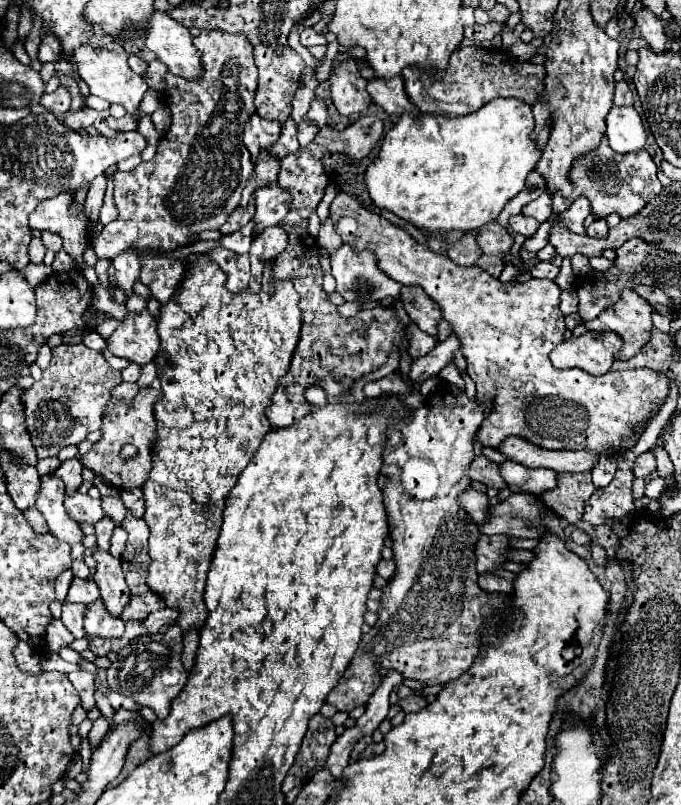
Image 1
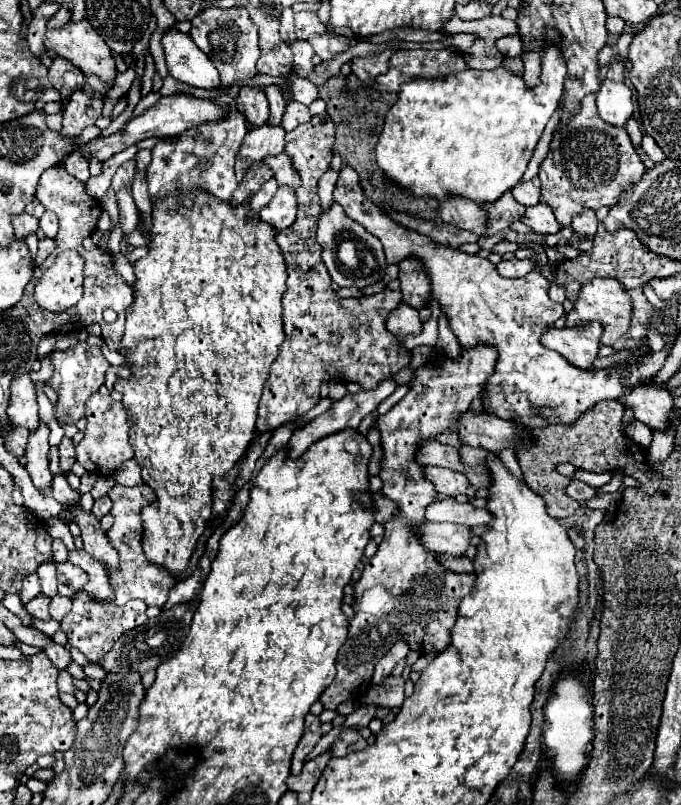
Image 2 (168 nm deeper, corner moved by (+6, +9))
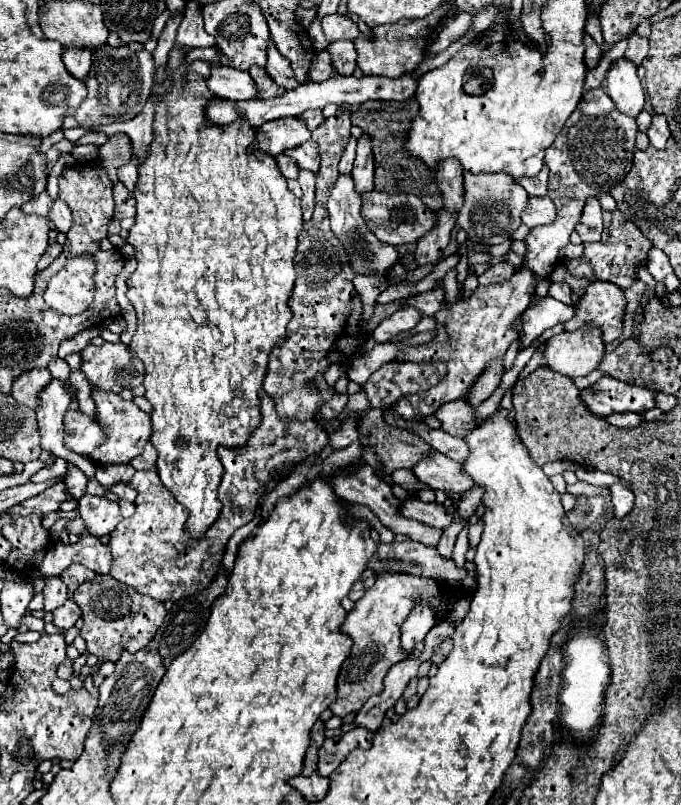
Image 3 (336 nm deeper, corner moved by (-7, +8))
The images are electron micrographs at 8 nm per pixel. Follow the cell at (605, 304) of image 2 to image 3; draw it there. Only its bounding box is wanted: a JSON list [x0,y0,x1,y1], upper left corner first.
[565,282,627,344]

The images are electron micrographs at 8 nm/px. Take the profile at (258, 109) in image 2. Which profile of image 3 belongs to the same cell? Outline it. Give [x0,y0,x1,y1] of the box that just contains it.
[249,68,285,100]

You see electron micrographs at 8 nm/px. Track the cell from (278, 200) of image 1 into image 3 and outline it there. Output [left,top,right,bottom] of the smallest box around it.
[287,140,319,172]

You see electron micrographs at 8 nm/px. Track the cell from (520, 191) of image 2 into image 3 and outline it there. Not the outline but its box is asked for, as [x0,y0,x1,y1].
[519,166,549,196]

